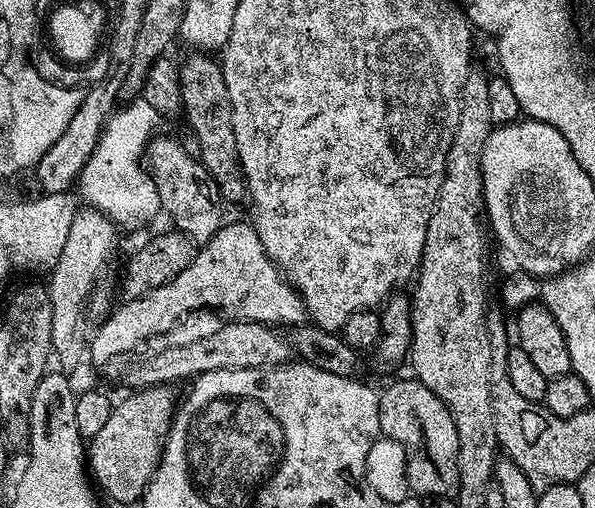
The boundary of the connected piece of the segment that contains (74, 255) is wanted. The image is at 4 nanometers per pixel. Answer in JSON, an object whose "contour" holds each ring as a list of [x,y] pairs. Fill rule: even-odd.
{"contour":[[[93,207],[78,209],[71,224],[71,232],[57,260],[56,266],[49,272],[50,280],[47,281],[47,289],[51,296],[52,308],[52,336],[54,338],[53,351],[55,360],[59,362],[58,371],[65,377],[74,377],[73,374],[90,366],[87,342],[83,340],[81,330],[82,314],[85,303],[92,293],[97,274],[106,264],[115,248],[116,223],[110,221],[105,214]]]}

